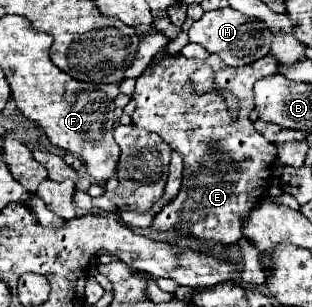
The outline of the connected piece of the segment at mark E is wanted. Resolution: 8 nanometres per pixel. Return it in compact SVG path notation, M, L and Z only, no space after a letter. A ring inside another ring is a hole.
M164 51L164 55L158 59L158 63L154 63L152 67L148 67L136 81L136 89L132 93L132 99L136 101L136 111L132 115L132 123L136 123L138 127L146 129L146 131L154 131L158 133L162 139L176 153L182 155L184 159L184 179L182 179L182 189L178 193L176 199L172 199L156 217L152 227L154 229L164 229L164 231L180 231L184 235L190 235L194 239L200 241L214 241L214 243L224 243L224 245L234 245L240 237L242 237L242 219L250 213L250 209L266 195L268 191L268 181L270 181L270 167L276 159L276 147L272 143L268 143L250 123L248 113L254 109L254 97L252 97L252 87L258 79L268 77L272 73L278 71L278 63L272 55L266 55L264 59L258 59L250 65L244 67L228 67L224 65L224 61L216 55L210 55L208 59L200 61L200 59L186 59L180 53L170 55L168 51ZM204 63L208 63L210 67L218 67L216 69L216 85L232 91L236 97L240 97L240 119L232 121L226 109L226 103L222 97L214 95L214 93L206 93L206 95L194 95L192 91L192 83L190 83L190 75L202 67Z

